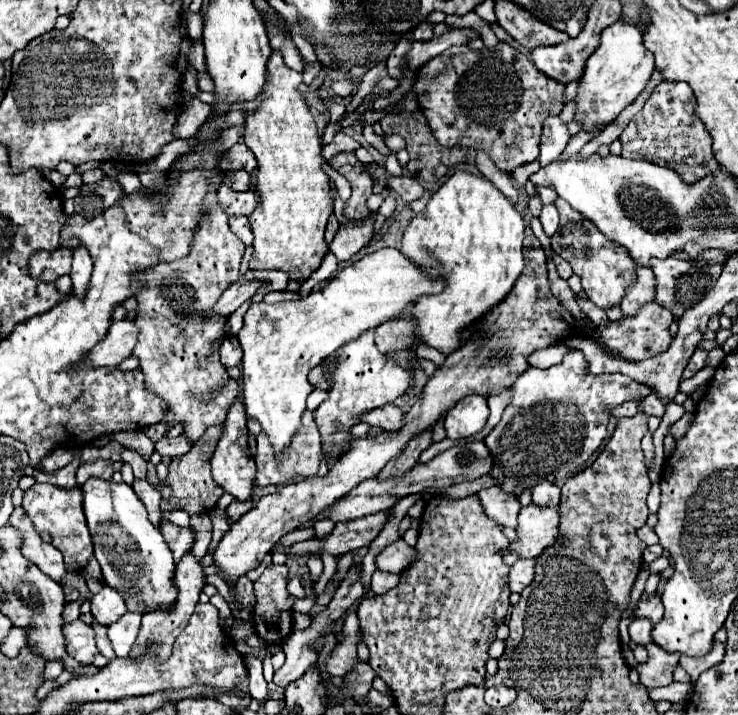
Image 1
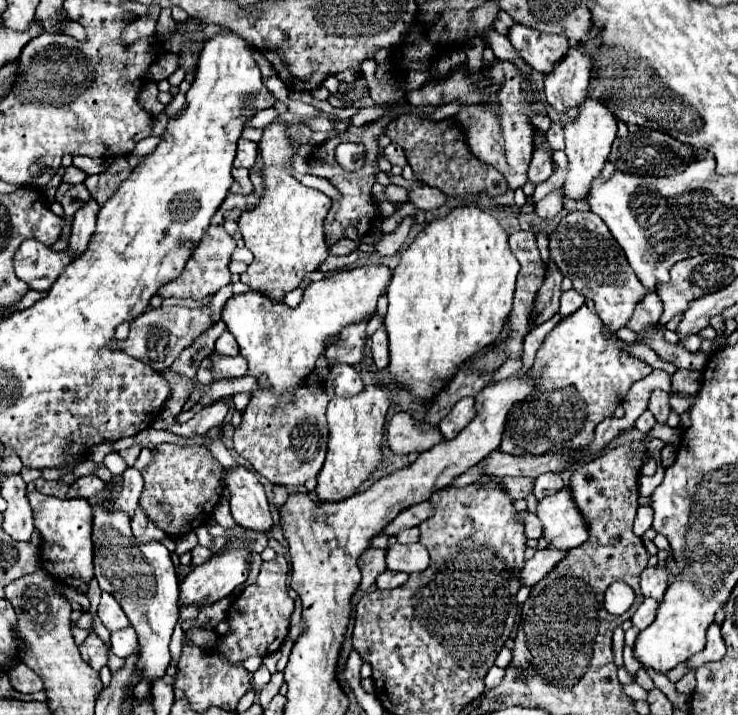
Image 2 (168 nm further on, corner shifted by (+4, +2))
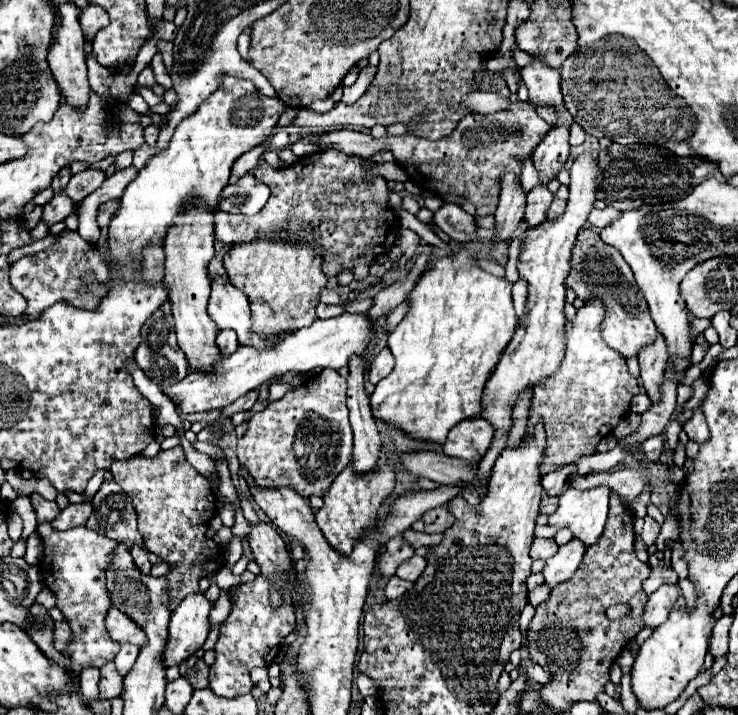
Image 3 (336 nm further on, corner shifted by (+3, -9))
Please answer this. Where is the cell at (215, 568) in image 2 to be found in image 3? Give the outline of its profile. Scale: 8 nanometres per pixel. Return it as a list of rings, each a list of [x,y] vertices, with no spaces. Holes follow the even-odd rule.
[[[203,592],[189,594],[171,614],[169,642],[165,648],[165,664],[173,666],[187,660],[203,646],[209,634],[209,612],[215,602],[207,600]]]

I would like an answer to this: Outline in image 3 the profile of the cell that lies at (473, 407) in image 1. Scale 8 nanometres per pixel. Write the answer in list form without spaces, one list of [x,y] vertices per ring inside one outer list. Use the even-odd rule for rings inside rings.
[[[467,418],[459,422],[447,436],[443,444],[443,452],[447,456],[463,458],[463,460],[477,460],[489,450],[493,440],[493,428],[483,418]]]

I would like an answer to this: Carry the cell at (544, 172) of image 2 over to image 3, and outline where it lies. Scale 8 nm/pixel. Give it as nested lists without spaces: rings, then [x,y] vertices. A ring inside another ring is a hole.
[[[537,184],[527,194],[527,210],[525,210],[525,222],[533,228],[545,222],[545,212],[553,200],[553,194],[545,184]]]

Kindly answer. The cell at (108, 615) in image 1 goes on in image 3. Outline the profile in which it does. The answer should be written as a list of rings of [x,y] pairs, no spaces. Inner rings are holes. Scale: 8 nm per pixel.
[[[111,608],[107,612],[105,628],[107,628],[109,636],[119,644],[123,644],[123,642],[131,642],[137,646],[145,644],[145,632],[141,632],[141,628],[137,628],[137,624],[133,624],[133,620],[129,620],[117,608]]]

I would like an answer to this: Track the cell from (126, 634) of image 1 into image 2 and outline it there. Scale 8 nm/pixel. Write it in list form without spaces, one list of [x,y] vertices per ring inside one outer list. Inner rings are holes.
[[[132,627],[122,629],[122,631],[114,631],[112,633],[112,641],[110,641],[110,649],[114,655],[126,659],[132,653],[136,653],[138,649],[138,641],[136,641],[136,631]]]

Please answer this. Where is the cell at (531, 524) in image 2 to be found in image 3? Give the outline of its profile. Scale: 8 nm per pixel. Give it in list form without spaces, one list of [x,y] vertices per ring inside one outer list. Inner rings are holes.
[[[535,538],[531,546],[531,558],[551,558],[557,552],[557,542],[553,538]]]

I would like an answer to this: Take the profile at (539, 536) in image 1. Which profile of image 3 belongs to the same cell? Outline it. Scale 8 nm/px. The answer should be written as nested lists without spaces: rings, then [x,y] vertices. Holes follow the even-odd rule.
[[[567,488],[559,496],[559,506],[555,514],[549,516],[549,526],[569,528],[573,538],[581,540],[585,546],[591,546],[599,540],[605,522],[607,522],[607,502],[609,488],[593,488],[593,490],[577,490]]]

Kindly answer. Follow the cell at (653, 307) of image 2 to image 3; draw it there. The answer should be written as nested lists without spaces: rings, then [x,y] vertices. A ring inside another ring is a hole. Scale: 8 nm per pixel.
[[[657,334],[655,342],[649,344],[647,348],[641,348],[639,352],[639,366],[641,366],[641,380],[645,386],[645,392],[649,394],[651,402],[659,400],[659,382],[661,376],[665,372],[665,364],[667,364],[667,344],[665,338],[661,334]]]

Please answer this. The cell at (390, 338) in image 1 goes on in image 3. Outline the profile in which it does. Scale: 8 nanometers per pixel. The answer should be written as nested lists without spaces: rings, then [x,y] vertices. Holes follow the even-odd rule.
[[[383,348],[375,356],[375,360],[373,360],[371,368],[369,368],[369,380],[371,380],[371,384],[377,384],[381,378],[385,378],[393,370],[393,364],[395,364],[395,360],[393,360],[391,350],[389,348]]]

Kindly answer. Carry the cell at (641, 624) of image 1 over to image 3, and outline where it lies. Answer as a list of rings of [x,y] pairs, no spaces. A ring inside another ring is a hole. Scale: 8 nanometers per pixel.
[[[661,586],[657,592],[653,592],[649,596],[645,612],[643,612],[645,626],[651,626],[651,628],[661,626],[667,620],[679,594],[681,594],[681,590],[677,586]]]

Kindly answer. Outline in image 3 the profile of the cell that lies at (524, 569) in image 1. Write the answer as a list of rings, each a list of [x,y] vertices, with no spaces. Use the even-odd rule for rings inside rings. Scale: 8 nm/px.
[[[571,540],[559,546],[559,552],[545,562],[545,568],[543,568],[545,584],[549,588],[555,588],[557,584],[569,580],[573,572],[579,568],[583,554],[585,554],[585,544],[581,544],[579,540]]]

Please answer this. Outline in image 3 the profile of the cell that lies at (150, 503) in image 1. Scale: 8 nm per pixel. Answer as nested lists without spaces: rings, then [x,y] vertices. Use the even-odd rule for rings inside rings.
[[[133,546],[133,548],[131,548],[131,554],[133,554],[133,560],[135,560],[135,566],[137,566],[143,574],[149,574],[149,570],[151,570],[149,552],[147,552],[143,546]]]

